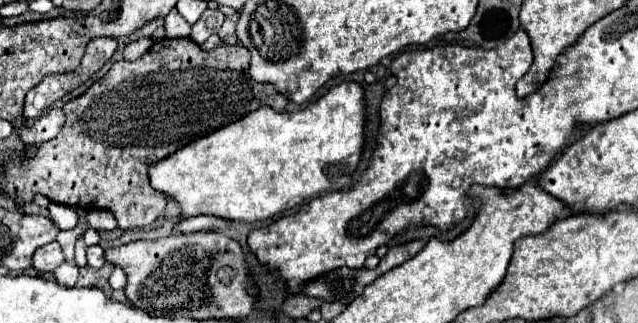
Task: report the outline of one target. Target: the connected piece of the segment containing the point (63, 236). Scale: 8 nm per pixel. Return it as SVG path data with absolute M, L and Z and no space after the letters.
M74 209L74 211L76 211L76 215L78 215L78 225L76 225L74 229L70 229L70 231L60 231L58 237L56 237L56 241L58 241L58 243L62 245L62 249L64 249L66 263L74 263L74 243L76 243L76 239L78 239L80 235L84 235L86 229L88 229L88 223L86 223L88 211L82 211L82 209Z

